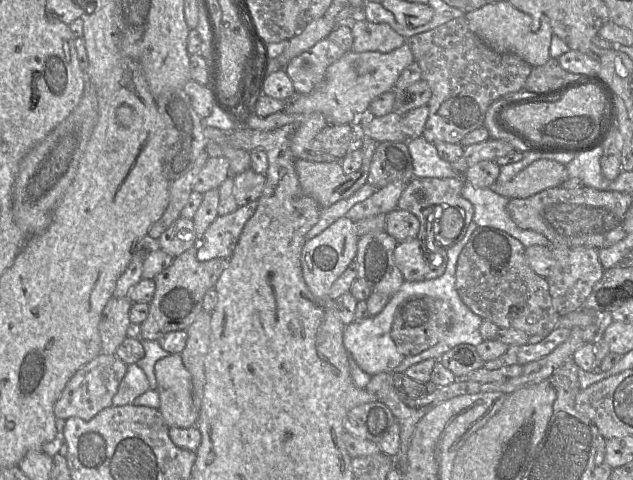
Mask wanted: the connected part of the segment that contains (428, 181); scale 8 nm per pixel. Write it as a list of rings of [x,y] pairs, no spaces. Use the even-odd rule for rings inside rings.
[[[456,177],[456,178],[413,178],[408,184],[406,184],[405,189],[403,190],[401,197],[398,201],[397,208],[401,210],[408,211],[415,215],[419,222],[422,222],[422,224],[426,224],[429,215],[432,215],[432,211],[434,210],[434,206],[441,205],[444,208],[453,207],[457,208],[460,213],[462,214],[462,217],[464,218],[464,227],[460,233],[460,235],[452,240],[452,244],[445,245],[441,244],[438,240],[435,238],[438,238],[441,240],[441,234],[440,234],[440,219],[437,220],[436,216],[433,215],[433,233],[434,233],[434,239],[433,244],[435,247],[441,247],[447,251],[450,247],[461,241],[465,235],[465,232],[470,225],[470,223],[473,221],[473,215],[474,215],[474,208],[471,202],[466,200],[462,196],[462,187],[464,184],[464,178],[463,177]]]

